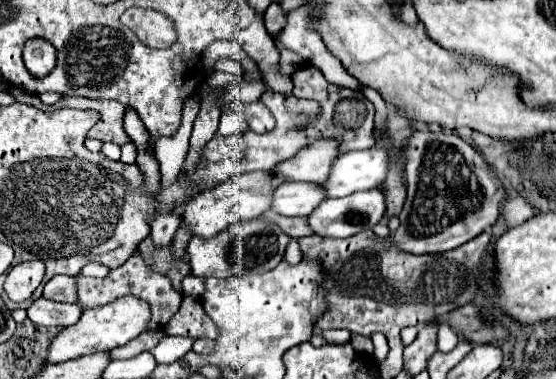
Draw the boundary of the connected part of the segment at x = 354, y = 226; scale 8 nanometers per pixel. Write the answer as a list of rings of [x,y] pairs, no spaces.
[[[369,189],[369,191],[361,191],[361,193],[353,193],[341,199],[327,199],[321,201],[315,211],[307,217],[307,223],[313,231],[313,235],[319,237],[331,237],[331,239],[347,239],[353,237],[361,231],[373,229],[381,217],[385,213],[385,197],[379,189]]]

